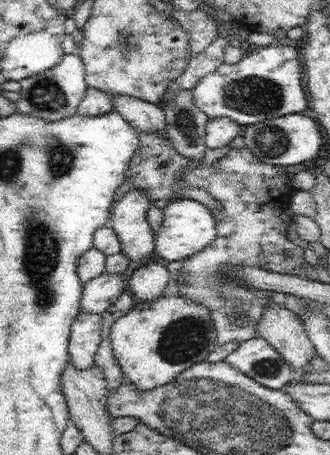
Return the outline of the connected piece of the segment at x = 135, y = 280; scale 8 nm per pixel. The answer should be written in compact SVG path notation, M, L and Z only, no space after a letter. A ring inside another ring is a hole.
M157 262L143 265L137 268L126 279L127 291L141 300L157 300L165 286L172 282L173 274L164 265Z

